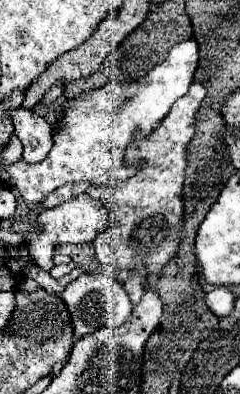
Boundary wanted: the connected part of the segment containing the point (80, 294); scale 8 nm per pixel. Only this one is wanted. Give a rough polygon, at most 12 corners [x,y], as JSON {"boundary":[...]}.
{"boundary":[[83,273],[61,297],[75,339],[119,327],[133,303],[105,273]]}

